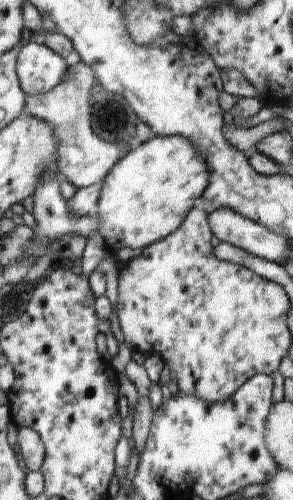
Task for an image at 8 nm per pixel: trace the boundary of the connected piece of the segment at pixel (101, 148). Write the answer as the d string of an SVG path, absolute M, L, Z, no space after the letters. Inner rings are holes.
M73 52L64 57L71 70L67 78L57 87L42 95L26 95L24 112L39 117L52 124L58 142L58 172L77 188L88 187L103 182L118 160L129 152L127 145L121 142L108 143L93 134L89 128L89 91L95 82L91 69Z

